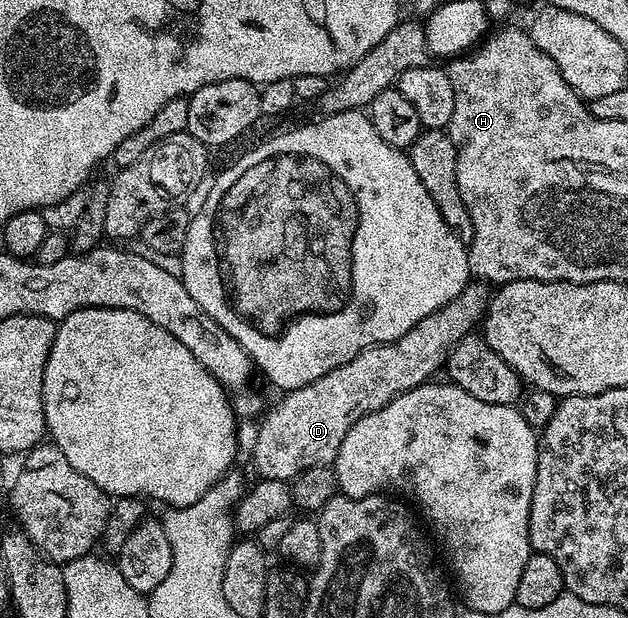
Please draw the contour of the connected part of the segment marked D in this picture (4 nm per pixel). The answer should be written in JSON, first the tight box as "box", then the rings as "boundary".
{"box":[252,283,489,482],"boundary":[[[470,283],[448,305],[442,306],[438,311],[426,315],[422,323],[418,323],[406,335],[397,341],[389,341],[387,345],[372,345],[364,349],[342,367],[334,367],[334,371],[326,371],[318,379],[306,383],[297,389],[287,390],[284,397],[276,406],[269,408],[259,418],[260,430],[256,433],[256,442],[252,445],[252,461],[256,464],[259,476],[263,480],[278,479],[291,482],[304,469],[318,467],[319,465],[332,465],[338,455],[338,447],[342,447],[342,439],[366,415],[386,407],[395,397],[401,397],[406,391],[417,389],[419,385],[431,382],[436,372],[443,370],[448,364],[450,351],[463,337],[469,336],[472,329],[481,324],[484,312],[488,310],[489,290],[480,283]]]}

